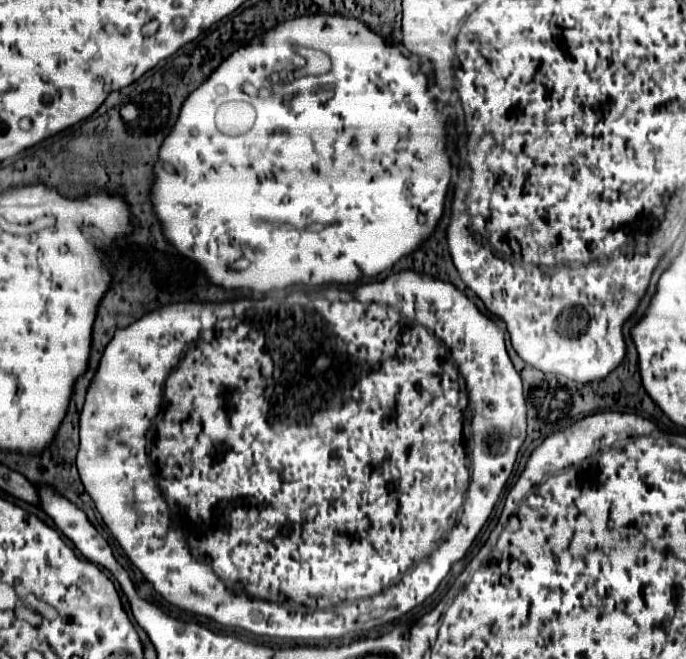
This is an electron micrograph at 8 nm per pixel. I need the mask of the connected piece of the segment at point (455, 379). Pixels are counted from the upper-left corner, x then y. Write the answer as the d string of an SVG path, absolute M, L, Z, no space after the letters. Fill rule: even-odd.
M399 271L391 273L385 281L377 285L367 285L363 287L361 297L375 299L369 305L357 301L353 295L345 291L335 291L333 297L327 297L325 293L289 293L281 297L265 297L263 301L241 301L243 309L237 315L227 315L225 313L225 303L221 305L209 305L209 303L173 303L161 309L155 309L153 313L147 313L133 325L125 329L117 329L113 339L103 351L103 357L99 361L99 367L89 383L87 395L85 395L85 405L81 411L81 447L77 453L77 469L83 481L85 491L91 495L95 501L97 511L101 513L103 521L109 525L111 533L123 547L123 551L129 555L131 563L143 573L143 577L153 583L155 591L163 595L169 603L191 611L205 615L221 625L227 627L241 627L247 629L255 635L267 635L267 637L283 637L283 639L329 639L329 637L343 637L347 633L355 631L369 631L381 623L388 623L399 619L413 607L421 605L429 595L435 593L439 583L445 579L449 573L451 565L459 561L467 549L471 547L473 539L489 519L519 453L519 447L525 441L525 397L523 397L523 385L521 377L515 371L507 349L505 349L505 329L499 321L493 321L485 317L459 289L455 289L451 283L437 281L429 275L419 275L415 271ZM211 311L223 311L225 319L211 323Z

